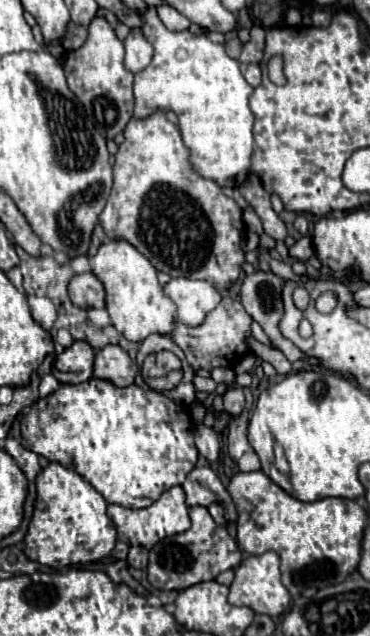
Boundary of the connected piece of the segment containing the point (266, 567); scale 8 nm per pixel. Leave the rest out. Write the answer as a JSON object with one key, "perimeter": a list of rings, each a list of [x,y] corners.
{"perimeter":[[[264,552],[260,556],[248,556],[244,562],[234,570],[234,582],[230,584],[228,602],[232,606],[248,606],[256,614],[280,616],[290,608],[290,592],[280,582],[280,558],[276,552]]]}

